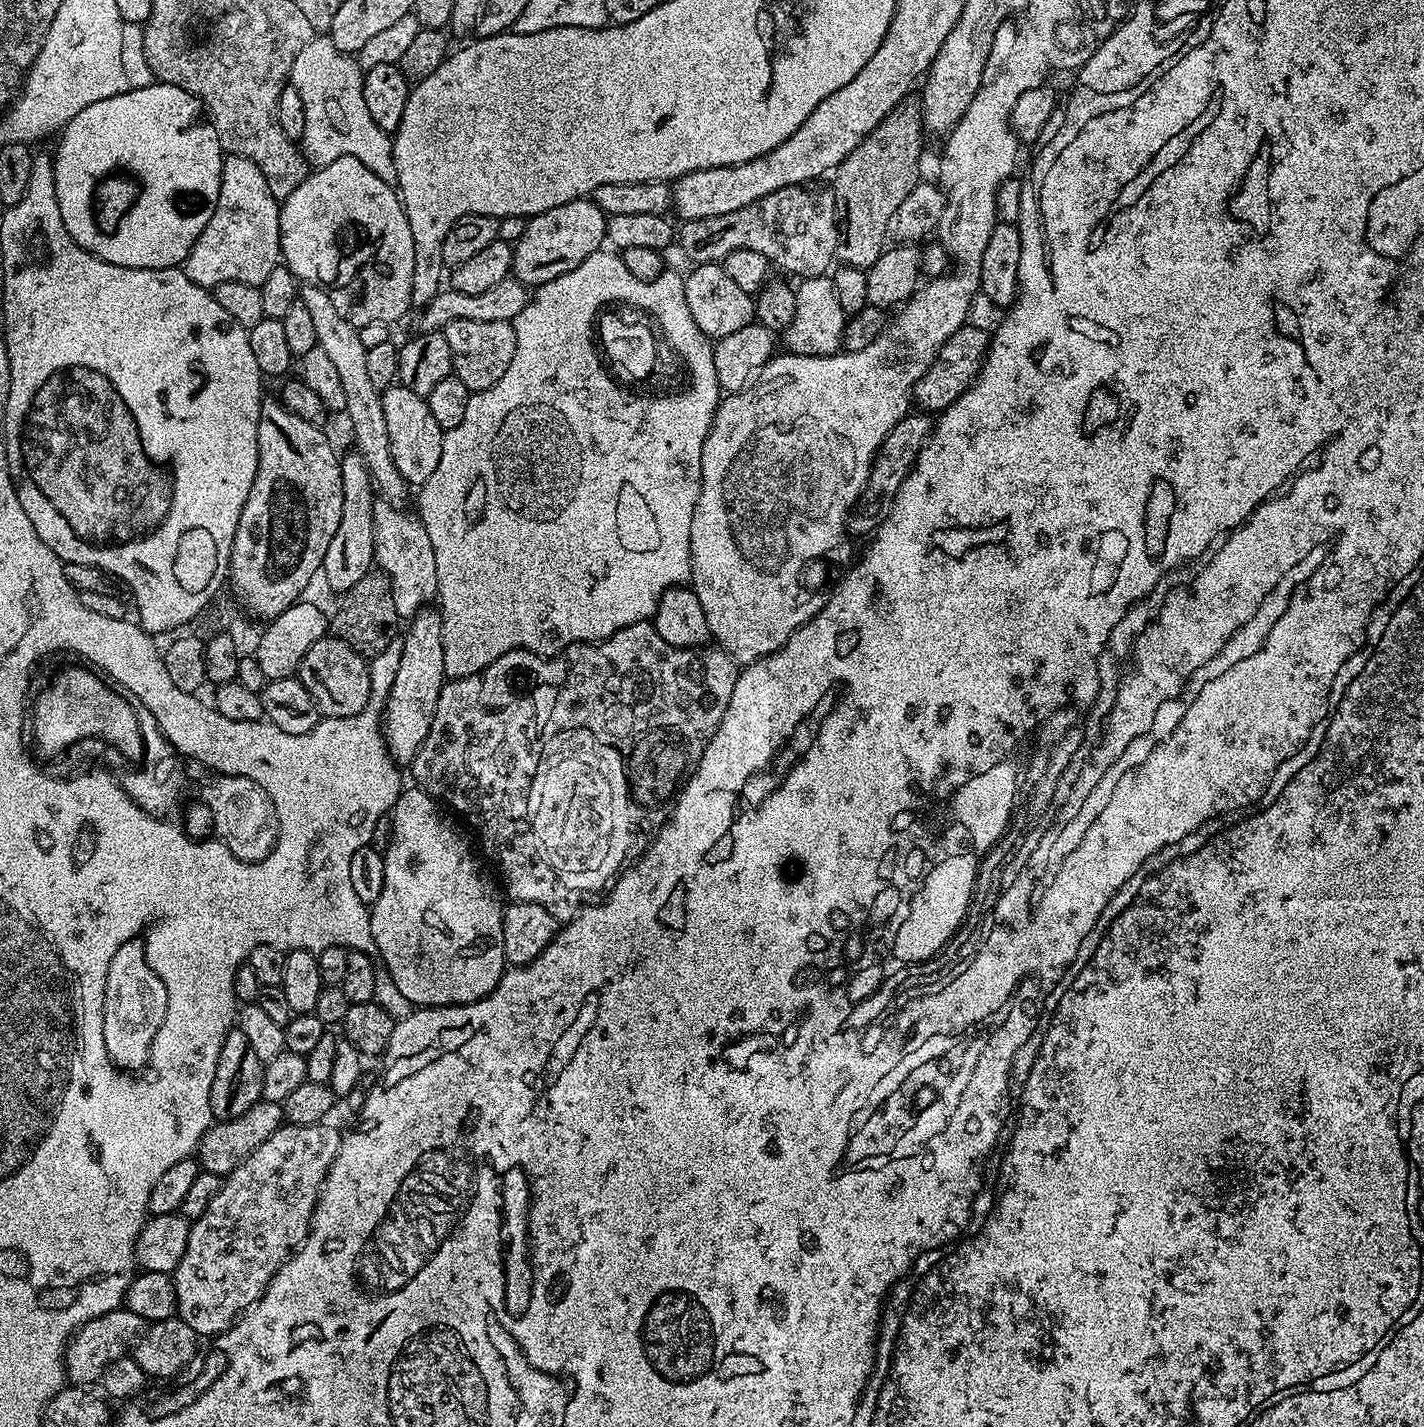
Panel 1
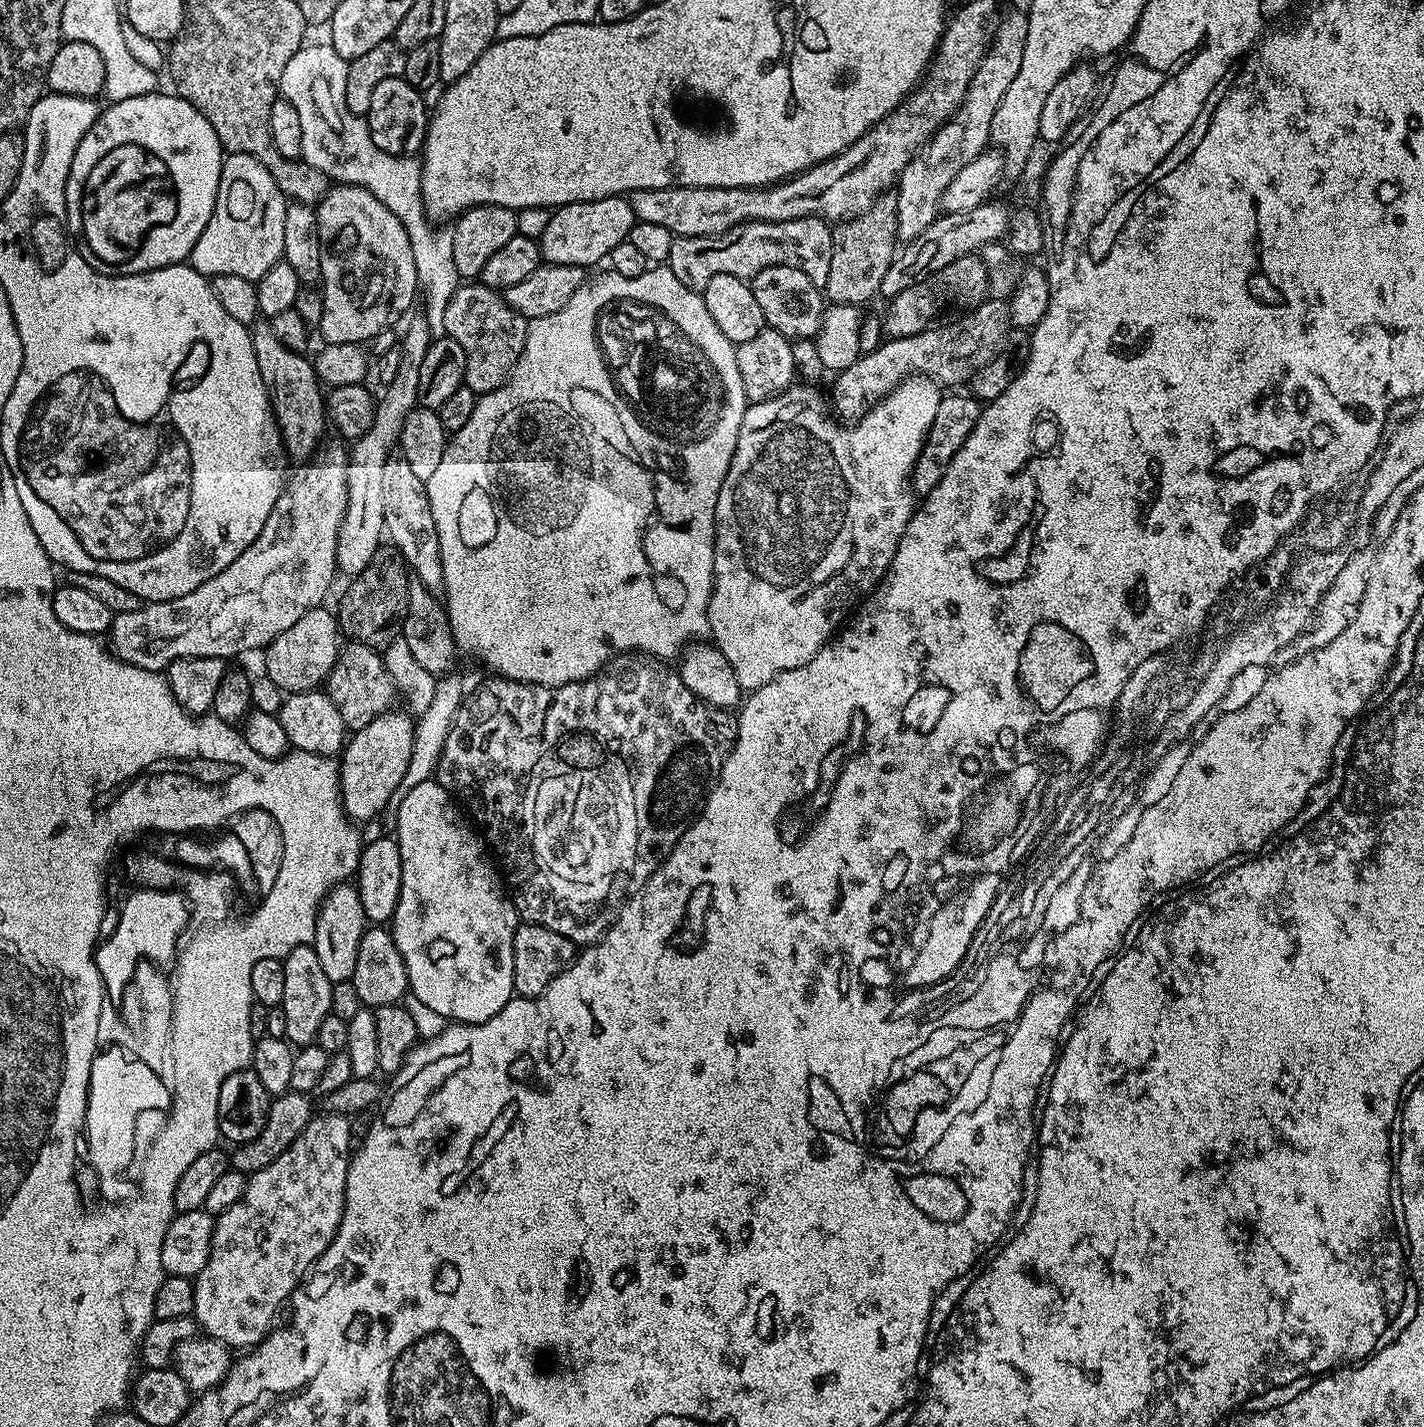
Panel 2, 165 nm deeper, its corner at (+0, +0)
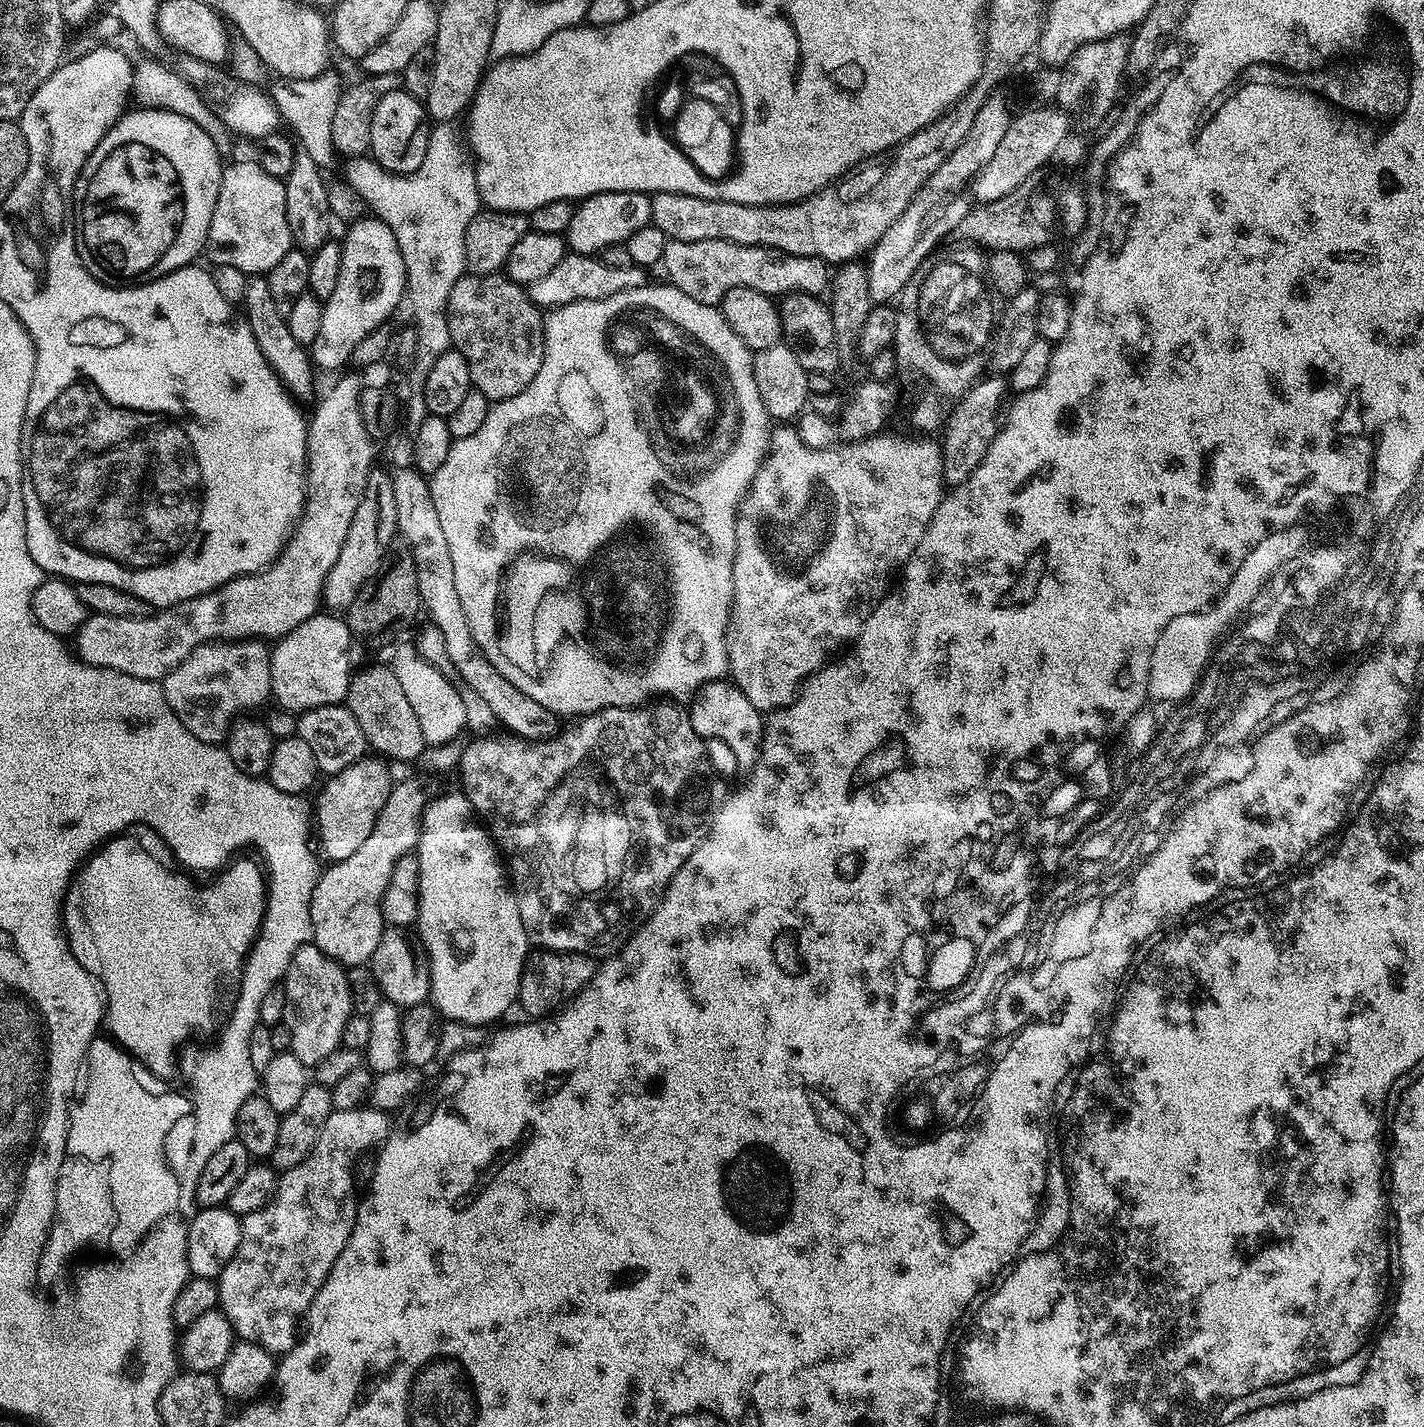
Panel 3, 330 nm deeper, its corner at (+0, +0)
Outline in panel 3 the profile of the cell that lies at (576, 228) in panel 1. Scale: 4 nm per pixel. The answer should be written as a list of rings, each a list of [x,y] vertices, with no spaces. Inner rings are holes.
[[[599,192],[576,204],[574,218],[566,233],[569,249],[583,256],[594,256],[606,246],[627,244],[630,234],[652,223],[652,196],[646,192]]]

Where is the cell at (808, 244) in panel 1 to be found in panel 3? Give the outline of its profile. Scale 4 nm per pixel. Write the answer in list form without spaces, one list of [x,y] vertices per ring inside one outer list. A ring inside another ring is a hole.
[[[669,240],[664,248],[662,269],[667,283],[690,294],[694,302],[719,305],[726,290],[746,286],[773,298],[783,298],[791,292],[820,296],[829,287],[830,268],[824,261],[805,256],[786,254],[782,250],[760,246],[742,246],[738,242],[725,240],[703,240],[702,242],[678,242]]]

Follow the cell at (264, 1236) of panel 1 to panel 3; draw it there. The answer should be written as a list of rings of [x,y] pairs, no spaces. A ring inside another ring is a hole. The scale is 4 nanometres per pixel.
[[[371,1106],[333,1110],[326,1118],[326,1126],[322,1126],[322,1134],[318,1134],[318,1142],[314,1142],[314,1150],[298,1166],[279,1173],[272,1201],[241,1219],[242,1242],[238,1242],[234,1258],[218,1277],[219,1307],[230,1318],[239,1339],[261,1344],[273,1354],[289,1352],[296,1345],[310,1302],[314,1302],[314,1294],[326,1282],[330,1266],[338,1262],[338,1254],[342,1254],[342,1246],[346,1246],[356,1221],[358,1196],[351,1186],[352,1167],[361,1154],[379,1149],[388,1139],[388,1120],[389,1113]]]

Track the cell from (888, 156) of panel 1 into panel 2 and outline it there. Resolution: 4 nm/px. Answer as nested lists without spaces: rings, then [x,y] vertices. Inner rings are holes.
[[[889,190],[868,207],[861,216],[841,223],[832,234],[830,274],[823,291],[833,304],[864,306],[867,300],[877,299],[882,278],[898,252],[898,218],[896,217],[896,192]]]

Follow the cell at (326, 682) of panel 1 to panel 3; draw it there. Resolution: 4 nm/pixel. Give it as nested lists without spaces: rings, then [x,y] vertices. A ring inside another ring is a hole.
[[[376,666],[362,672],[357,671],[348,687],[346,706],[352,711],[354,718],[358,718],[358,726],[362,726],[362,734],[373,753],[389,761],[416,760],[425,755],[426,745],[422,738],[424,727],[418,722],[418,714],[414,714],[414,709],[410,707],[410,701],[402,690],[402,682],[398,682],[391,667]]]

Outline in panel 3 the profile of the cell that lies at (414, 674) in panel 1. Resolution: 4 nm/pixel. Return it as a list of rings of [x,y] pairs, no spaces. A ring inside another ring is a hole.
[[[365,758],[346,770],[329,775],[324,785],[319,785],[320,793],[316,796],[316,812],[314,808],[314,836],[320,839],[319,855],[325,856],[325,861],[335,862],[342,858],[350,858],[370,830],[374,830],[374,822],[386,802],[388,792],[394,783],[393,777],[388,777],[389,765],[383,759]]]

